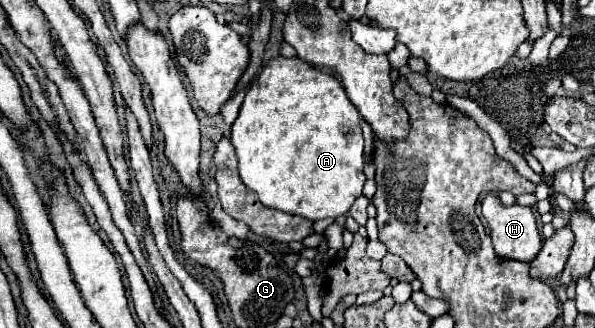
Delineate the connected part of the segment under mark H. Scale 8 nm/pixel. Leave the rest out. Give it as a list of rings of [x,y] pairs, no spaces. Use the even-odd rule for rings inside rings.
[[[487,194],[483,204],[481,204],[481,212],[483,212],[483,218],[487,220],[487,224],[491,228],[495,254],[499,254],[501,258],[519,260],[519,262],[527,262],[527,264],[533,262],[533,258],[541,250],[541,234],[537,230],[537,222],[535,222],[535,216],[533,216],[531,208],[519,206],[519,204],[513,204],[509,208],[505,208],[495,198],[495,194]]]

